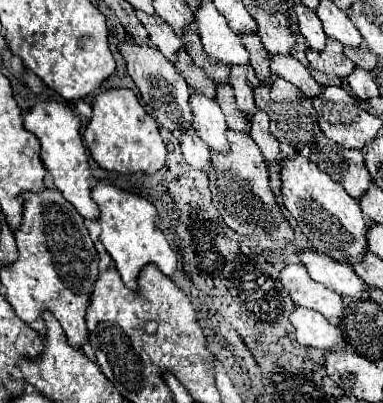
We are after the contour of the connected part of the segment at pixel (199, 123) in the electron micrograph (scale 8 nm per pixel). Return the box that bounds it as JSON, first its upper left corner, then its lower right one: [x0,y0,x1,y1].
[189,89,227,153]

